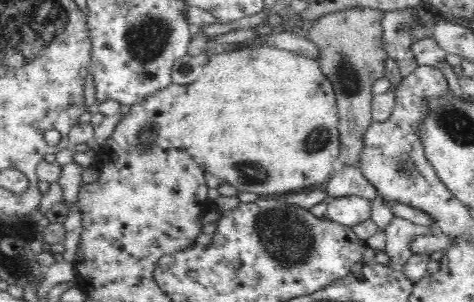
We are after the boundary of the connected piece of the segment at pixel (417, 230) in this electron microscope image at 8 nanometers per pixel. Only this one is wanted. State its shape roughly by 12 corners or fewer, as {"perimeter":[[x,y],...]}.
{"perimeter":[[393,217],[386,249],[400,269],[412,257],[412,242],[431,235],[429,227]]}

